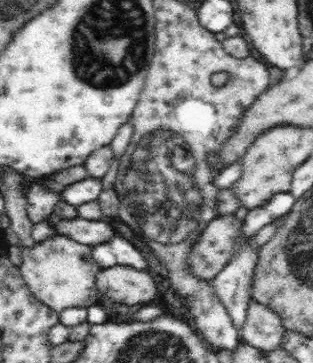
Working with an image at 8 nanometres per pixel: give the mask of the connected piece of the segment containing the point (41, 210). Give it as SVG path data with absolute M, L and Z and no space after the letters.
M38 182L27 188L26 195L28 216L33 224L52 217L56 213L56 204L62 201L61 192L54 192Z

